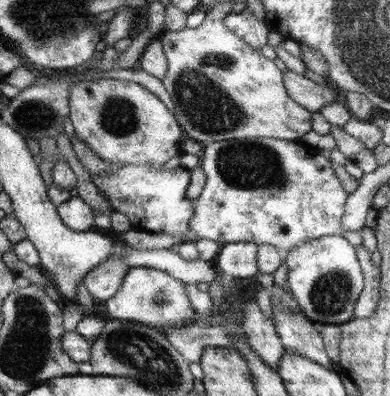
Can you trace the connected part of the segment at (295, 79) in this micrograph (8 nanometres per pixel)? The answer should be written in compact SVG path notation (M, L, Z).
M292 71L283 72L283 82L290 98L310 112L318 112L325 104L341 99L336 90L332 93L329 86L319 86L304 75Z

